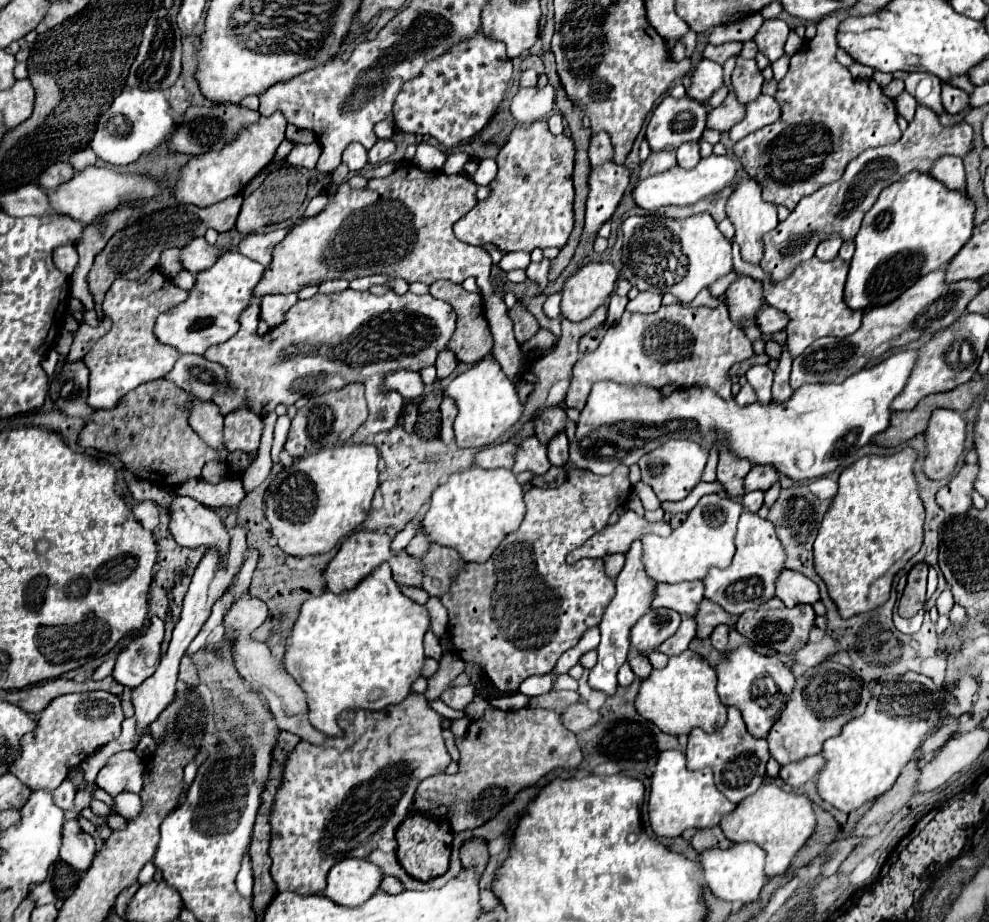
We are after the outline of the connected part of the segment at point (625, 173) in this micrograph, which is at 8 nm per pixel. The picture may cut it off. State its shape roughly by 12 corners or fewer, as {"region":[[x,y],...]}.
{"region":[[606,163],[590,171],[584,237],[616,211],[632,171]]}

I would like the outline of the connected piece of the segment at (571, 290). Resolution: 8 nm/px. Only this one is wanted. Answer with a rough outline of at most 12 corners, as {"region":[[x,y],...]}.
{"region":[[588,263],[562,287],[562,317],[582,321],[614,293],[620,269]]}

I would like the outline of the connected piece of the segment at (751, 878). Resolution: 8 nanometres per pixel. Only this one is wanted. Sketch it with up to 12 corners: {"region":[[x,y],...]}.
{"region":[[756,843],[700,853],[708,889],[752,903],[768,883]]}

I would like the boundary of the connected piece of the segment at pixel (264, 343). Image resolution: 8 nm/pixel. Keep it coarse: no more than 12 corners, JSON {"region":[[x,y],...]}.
{"region":[[348,289],[258,335],[260,300],[204,357],[258,415],[366,385],[364,443],[406,405],[388,373],[436,363],[456,311]]}

